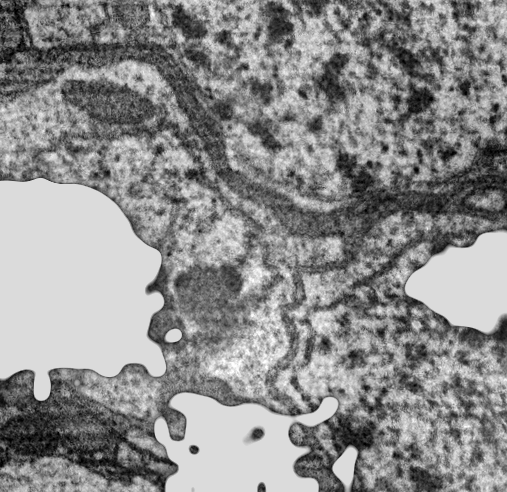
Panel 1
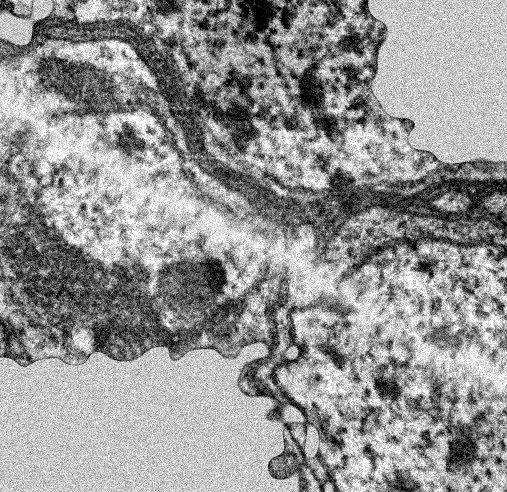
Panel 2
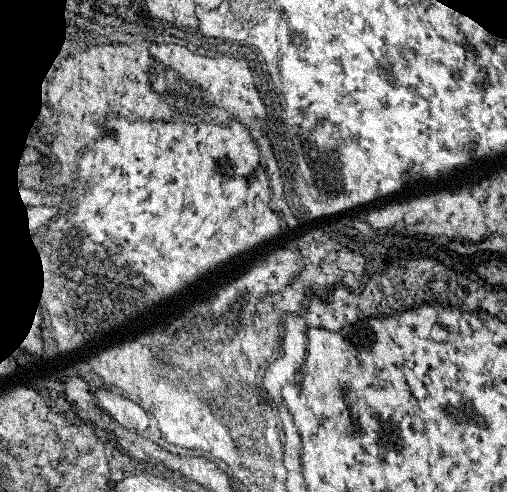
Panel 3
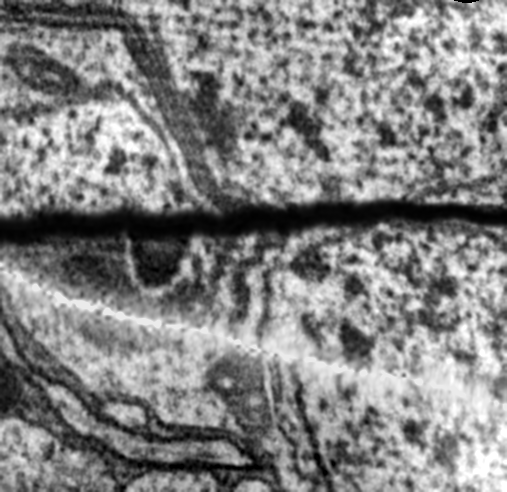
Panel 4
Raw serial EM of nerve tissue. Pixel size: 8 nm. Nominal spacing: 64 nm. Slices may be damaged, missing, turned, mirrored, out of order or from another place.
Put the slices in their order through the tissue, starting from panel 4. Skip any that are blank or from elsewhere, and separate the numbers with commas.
4, 3, 2, 1

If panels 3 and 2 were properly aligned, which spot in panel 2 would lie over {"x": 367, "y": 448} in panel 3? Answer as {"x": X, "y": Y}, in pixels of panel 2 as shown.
{"x": 371, "y": 400}

